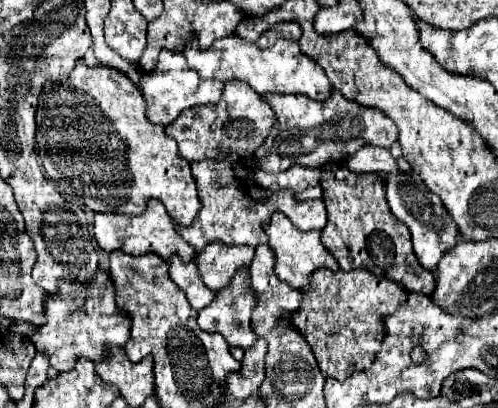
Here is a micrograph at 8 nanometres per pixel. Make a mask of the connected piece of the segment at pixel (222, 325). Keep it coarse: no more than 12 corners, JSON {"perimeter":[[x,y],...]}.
{"perimeter":[[249,272],[197,314],[203,330],[249,348],[255,298]]}

